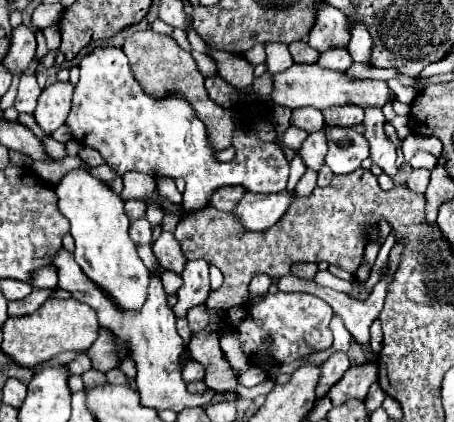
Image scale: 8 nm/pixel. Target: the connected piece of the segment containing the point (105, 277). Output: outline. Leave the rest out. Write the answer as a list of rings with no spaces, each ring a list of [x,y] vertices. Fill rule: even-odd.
[[[88,167],[74,169],[56,185],[58,209],[70,221],[70,233],[76,241],[76,263],[116,305],[124,311],[140,311],[148,299],[150,271],[136,253],[136,245],[128,237],[130,219],[124,213],[124,201],[106,187],[100,179],[92,177]]]

